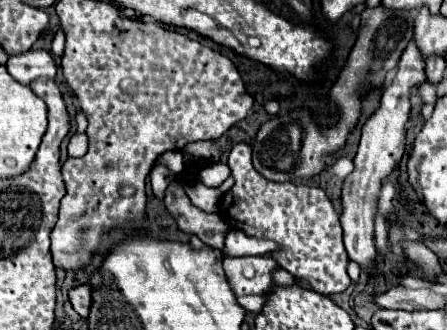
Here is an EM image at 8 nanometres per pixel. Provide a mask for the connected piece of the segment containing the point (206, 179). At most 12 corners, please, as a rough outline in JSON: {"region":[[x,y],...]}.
{"region":[[210,163],[198,173],[206,187],[220,187],[230,175],[226,163]]}

